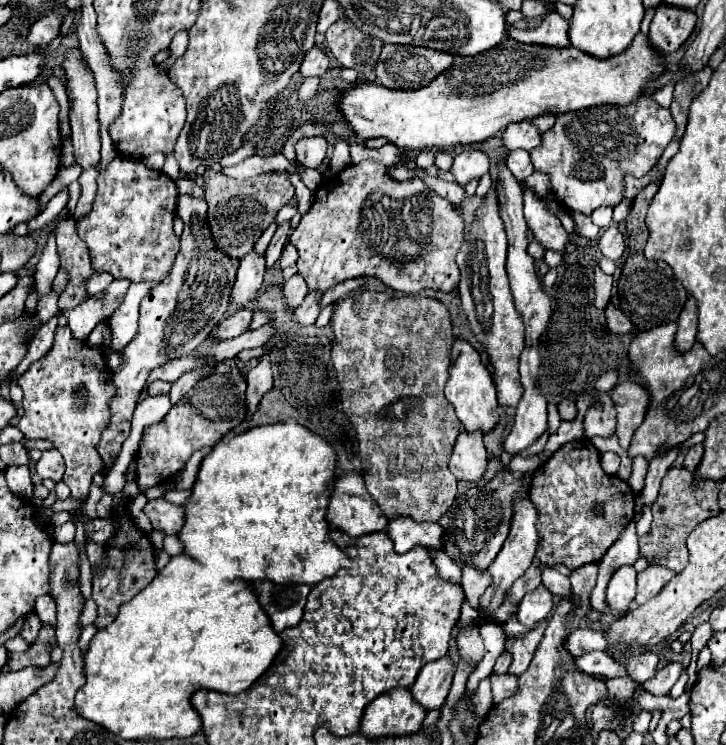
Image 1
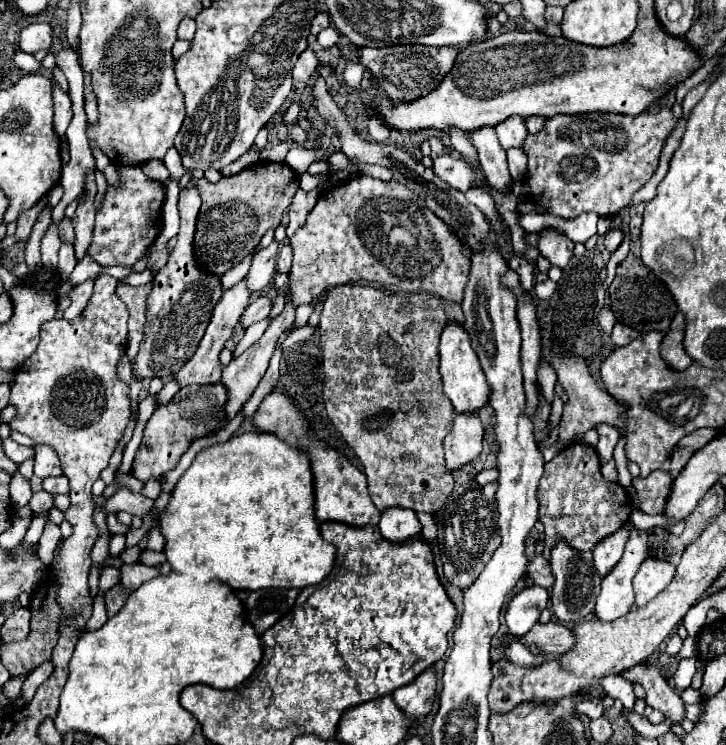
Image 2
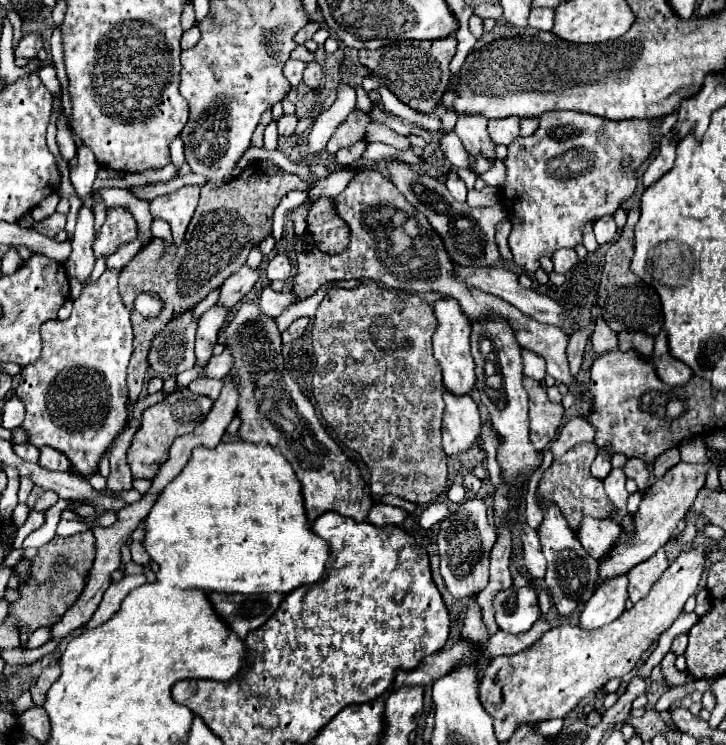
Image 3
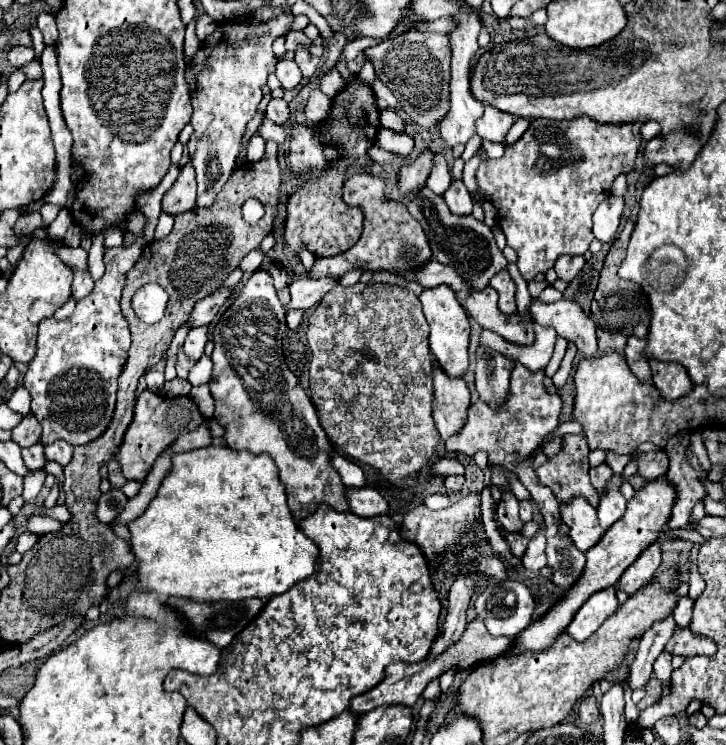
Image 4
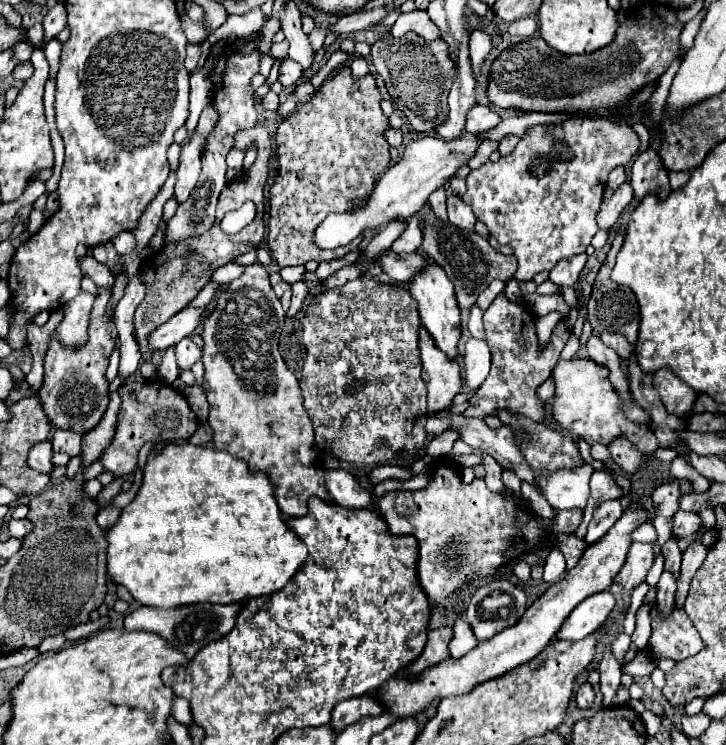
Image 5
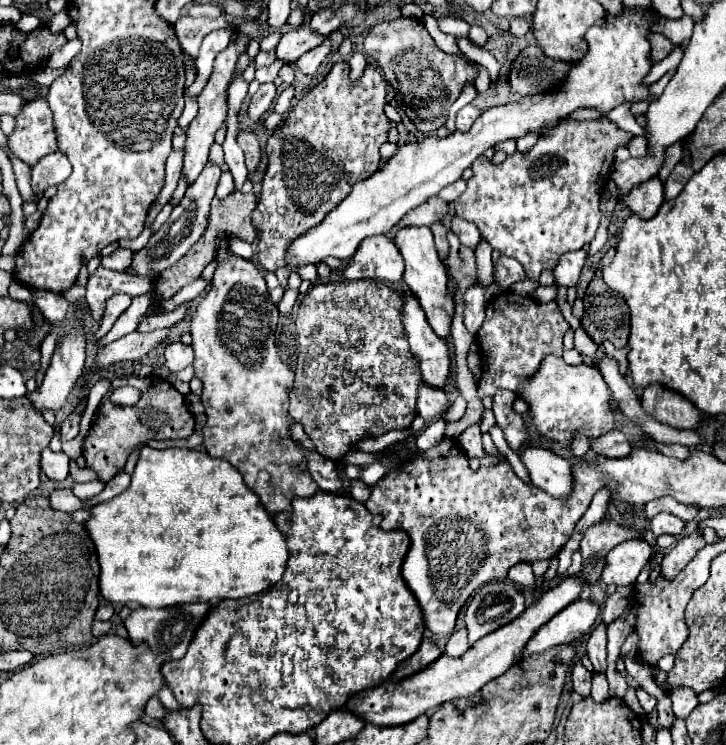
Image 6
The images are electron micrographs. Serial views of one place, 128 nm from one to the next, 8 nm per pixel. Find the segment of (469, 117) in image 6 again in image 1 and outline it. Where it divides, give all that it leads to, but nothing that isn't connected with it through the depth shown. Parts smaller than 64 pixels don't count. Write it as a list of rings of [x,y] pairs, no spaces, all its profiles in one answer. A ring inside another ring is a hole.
[[[528,120],[508,124],[508,128],[502,132],[500,138],[502,138],[506,150],[516,150],[516,148],[532,150],[540,144],[540,132]]]

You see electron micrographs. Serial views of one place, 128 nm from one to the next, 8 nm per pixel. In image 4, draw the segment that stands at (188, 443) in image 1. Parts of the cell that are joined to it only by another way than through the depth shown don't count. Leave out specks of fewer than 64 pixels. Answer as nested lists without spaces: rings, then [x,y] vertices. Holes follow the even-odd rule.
[[[144,390],[136,398],[136,408],[134,408],[134,418],[124,434],[124,440],[114,454],[118,460],[122,474],[126,480],[144,480],[156,462],[156,458],[166,450],[166,446],[180,436],[196,430],[204,422],[202,414],[198,412],[196,404],[188,396],[178,396],[178,398],[168,398],[152,390]]]

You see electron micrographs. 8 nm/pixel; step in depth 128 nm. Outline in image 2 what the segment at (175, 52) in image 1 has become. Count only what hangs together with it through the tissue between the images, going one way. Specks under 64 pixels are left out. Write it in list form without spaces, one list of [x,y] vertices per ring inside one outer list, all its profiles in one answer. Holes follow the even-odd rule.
[[[184,18],[182,22],[180,22],[180,26],[178,26],[178,38],[182,38],[182,40],[192,40],[192,36],[194,36],[194,20],[192,18]]]

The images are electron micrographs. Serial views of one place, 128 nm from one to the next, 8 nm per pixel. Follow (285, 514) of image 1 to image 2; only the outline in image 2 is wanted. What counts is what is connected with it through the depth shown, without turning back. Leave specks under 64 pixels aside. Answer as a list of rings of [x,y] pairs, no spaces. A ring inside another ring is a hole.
[[[244,432],[224,444],[198,452],[192,466],[170,492],[170,502],[160,512],[158,528],[166,540],[164,554],[172,572],[218,580],[234,590],[306,588],[320,584],[336,560],[334,544],[322,540],[314,518],[312,472],[306,456],[294,452],[294,448],[274,434],[264,432]]]

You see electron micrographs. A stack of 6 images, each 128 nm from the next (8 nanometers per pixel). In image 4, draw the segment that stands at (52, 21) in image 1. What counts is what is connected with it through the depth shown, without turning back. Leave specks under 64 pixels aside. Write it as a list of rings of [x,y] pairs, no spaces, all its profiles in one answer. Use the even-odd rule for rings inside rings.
[[[16,46],[12,50],[8,50],[8,62],[12,68],[20,68],[28,62],[34,60],[34,48],[26,48],[26,46]]]

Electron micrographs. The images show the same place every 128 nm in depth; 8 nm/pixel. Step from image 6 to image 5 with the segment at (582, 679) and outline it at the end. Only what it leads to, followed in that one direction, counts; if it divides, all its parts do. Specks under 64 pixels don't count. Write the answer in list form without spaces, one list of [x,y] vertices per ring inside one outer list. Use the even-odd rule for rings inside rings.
[[[588,682],[578,686],[578,690],[576,690],[576,702],[578,702],[580,708],[590,708],[592,706],[592,702],[594,702],[594,690],[592,690],[592,686]]]

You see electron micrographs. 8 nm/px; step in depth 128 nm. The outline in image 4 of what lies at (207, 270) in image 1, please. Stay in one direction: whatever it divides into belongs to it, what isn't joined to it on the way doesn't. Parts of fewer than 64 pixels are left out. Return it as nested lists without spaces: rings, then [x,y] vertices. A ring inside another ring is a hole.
[[[188,162],[180,168],[180,174],[174,186],[164,194],[162,210],[176,216],[180,212],[194,210],[194,202],[196,202],[196,180],[194,180],[192,162]],[[178,350],[178,362],[176,362],[176,372],[178,372],[178,378],[188,378],[188,372],[190,372],[190,368],[194,366],[194,362],[192,360],[188,360],[186,356],[184,356],[184,352],[182,350]]]

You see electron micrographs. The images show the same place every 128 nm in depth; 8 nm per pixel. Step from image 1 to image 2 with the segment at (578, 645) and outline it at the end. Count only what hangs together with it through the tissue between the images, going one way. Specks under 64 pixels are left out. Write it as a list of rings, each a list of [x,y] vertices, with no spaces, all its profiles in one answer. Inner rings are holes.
[[[538,622],[528,634],[520,636],[520,640],[516,640],[516,636],[512,636],[512,634],[506,634],[502,646],[510,648],[512,642],[520,642],[526,648],[536,646],[546,654],[562,654],[572,646],[574,636],[570,634],[570,630],[566,626],[562,626],[558,622],[548,622],[548,624]]]

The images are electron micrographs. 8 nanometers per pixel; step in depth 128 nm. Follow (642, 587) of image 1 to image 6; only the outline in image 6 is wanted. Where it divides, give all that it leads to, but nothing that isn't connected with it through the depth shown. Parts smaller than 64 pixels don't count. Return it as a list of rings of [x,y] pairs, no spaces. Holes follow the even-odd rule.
[[[626,540],[608,552],[602,580],[614,586],[630,586],[650,556],[652,546],[646,540]]]

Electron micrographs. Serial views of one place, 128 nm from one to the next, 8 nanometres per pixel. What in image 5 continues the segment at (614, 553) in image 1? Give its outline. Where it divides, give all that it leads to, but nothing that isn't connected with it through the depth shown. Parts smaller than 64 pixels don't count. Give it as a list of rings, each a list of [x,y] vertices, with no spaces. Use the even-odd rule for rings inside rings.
[[[590,464],[578,468],[564,468],[556,472],[542,470],[536,476],[536,484],[540,486],[544,498],[556,510],[584,508],[588,500],[588,480],[594,468]]]

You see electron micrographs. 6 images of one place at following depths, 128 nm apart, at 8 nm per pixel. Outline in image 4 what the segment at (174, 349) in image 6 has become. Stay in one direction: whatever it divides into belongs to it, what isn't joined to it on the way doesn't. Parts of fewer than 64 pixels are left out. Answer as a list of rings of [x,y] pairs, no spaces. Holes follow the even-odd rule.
[[[202,326],[202,328],[194,328],[194,330],[190,330],[188,332],[188,336],[186,336],[186,342],[184,342],[184,346],[182,346],[182,350],[184,350],[184,354],[192,360],[192,362],[196,362],[196,360],[200,360],[200,356],[202,356],[202,352],[204,352],[204,346],[206,346],[206,326]]]

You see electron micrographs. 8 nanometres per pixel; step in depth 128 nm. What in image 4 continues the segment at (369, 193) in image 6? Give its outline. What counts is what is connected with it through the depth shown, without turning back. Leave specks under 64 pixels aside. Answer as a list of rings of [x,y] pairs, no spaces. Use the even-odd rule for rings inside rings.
[[[424,148],[410,164],[406,164],[406,166],[400,168],[400,174],[398,174],[398,190],[402,194],[418,192],[426,184],[426,180],[430,176],[430,170],[434,166],[434,156],[436,156],[434,150]]]

